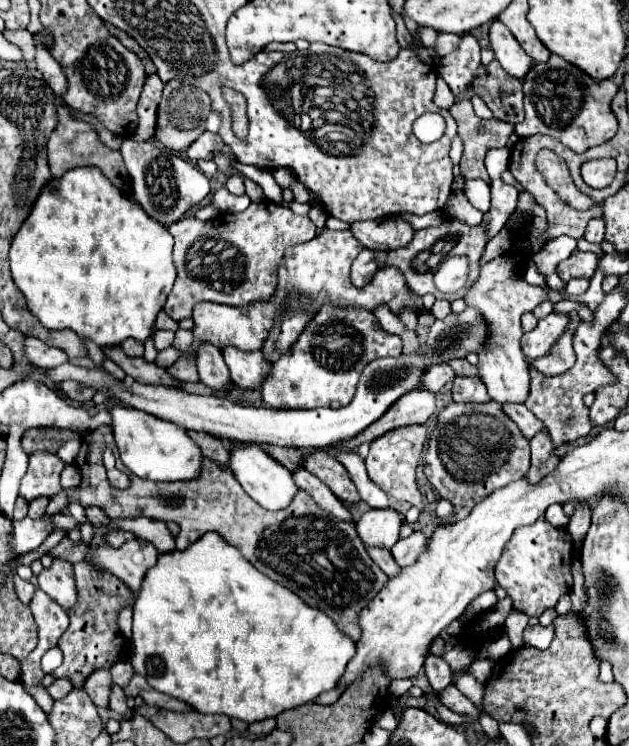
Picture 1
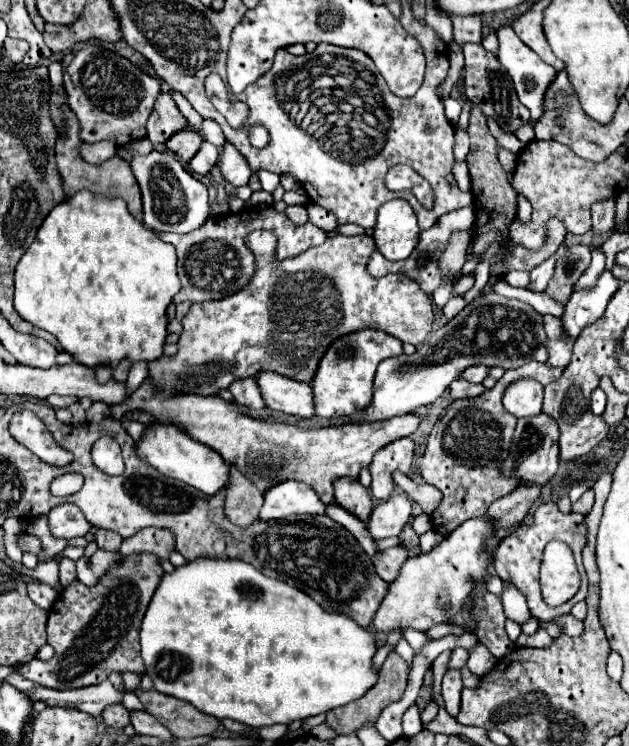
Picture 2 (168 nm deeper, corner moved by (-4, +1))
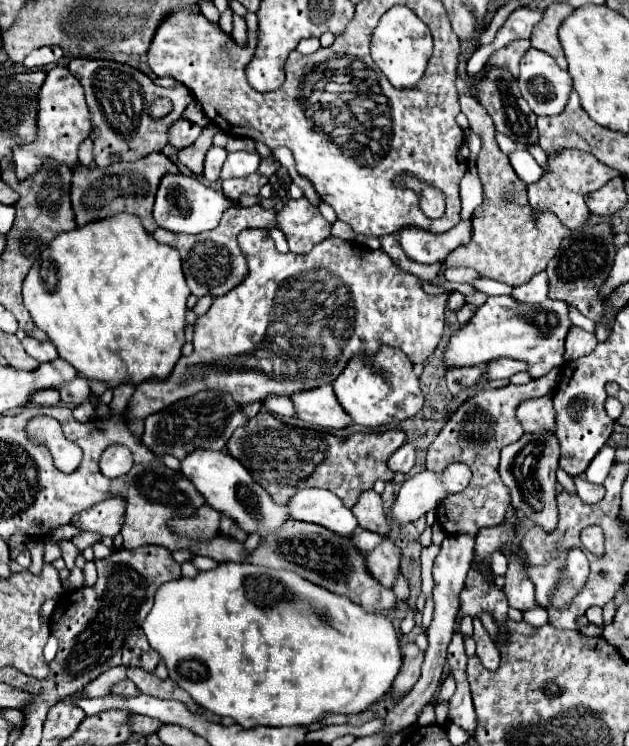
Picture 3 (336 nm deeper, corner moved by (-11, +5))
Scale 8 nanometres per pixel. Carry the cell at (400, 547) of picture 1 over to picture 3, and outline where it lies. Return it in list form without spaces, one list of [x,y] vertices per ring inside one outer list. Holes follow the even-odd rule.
[[[386,538],[366,556],[366,560],[370,576],[374,576],[374,580],[378,580],[384,588],[392,588],[400,568],[400,548]]]

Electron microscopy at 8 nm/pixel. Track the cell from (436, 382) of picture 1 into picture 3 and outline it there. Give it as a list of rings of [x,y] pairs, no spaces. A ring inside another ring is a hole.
[[[498,358],[488,362],[486,366],[486,374],[490,376],[490,380],[494,378],[510,378],[518,372],[526,372],[528,364],[524,364],[522,360],[512,360],[512,358]]]

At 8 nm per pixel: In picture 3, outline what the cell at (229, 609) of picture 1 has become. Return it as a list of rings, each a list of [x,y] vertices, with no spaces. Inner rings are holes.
[[[224,562],[216,570],[200,572],[196,578],[178,578],[172,582],[166,582],[162,588],[158,588],[154,596],[154,606],[148,612],[144,620],[144,634],[150,642],[150,646],[160,654],[160,658],[166,662],[170,678],[184,688],[196,704],[202,708],[218,714],[228,716],[242,728],[256,728],[256,726],[310,726],[324,718],[326,714],[360,714],[370,710],[376,702],[380,702],[392,688],[392,682],[402,666],[402,648],[400,638],[384,614],[368,614],[358,604],[352,604],[346,596],[336,596],[328,592],[326,588],[316,588],[316,584],[308,584],[308,580],[296,576],[294,572],[284,570],[272,570],[272,568],[254,568],[254,564],[242,564],[242,562]]]

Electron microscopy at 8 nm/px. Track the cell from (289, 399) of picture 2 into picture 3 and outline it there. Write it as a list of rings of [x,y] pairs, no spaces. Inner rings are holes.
[[[332,384],[298,392],[296,396],[292,396],[292,402],[298,418],[312,426],[326,430],[342,430],[352,426],[352,418],[340,408],[340,402],[336,402]]]

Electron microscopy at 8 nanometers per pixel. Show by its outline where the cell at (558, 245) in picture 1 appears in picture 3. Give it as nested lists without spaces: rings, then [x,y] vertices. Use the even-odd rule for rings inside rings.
[[[546,272],[536,274],[528,284],[522,284],[512,290],[514,300],[520,300],[522,304],[540,304],[548,298],[548,278]]]

